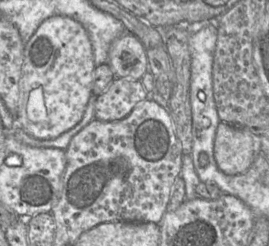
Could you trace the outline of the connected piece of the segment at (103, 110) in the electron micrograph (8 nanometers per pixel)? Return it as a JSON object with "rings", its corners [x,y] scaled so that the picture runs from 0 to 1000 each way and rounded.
{"rings":[[[424,317],[401,358],[357,398],[349,484],[383,496],[454,488],[546,398],[554,378],[520,325]]]}

